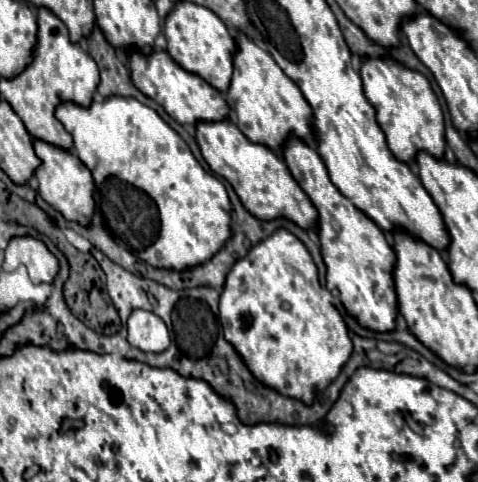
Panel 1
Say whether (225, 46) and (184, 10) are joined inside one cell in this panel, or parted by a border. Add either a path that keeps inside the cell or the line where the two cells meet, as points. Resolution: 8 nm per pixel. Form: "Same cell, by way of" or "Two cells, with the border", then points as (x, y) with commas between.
Same cell, by way of (223, 46), (199, 13)

